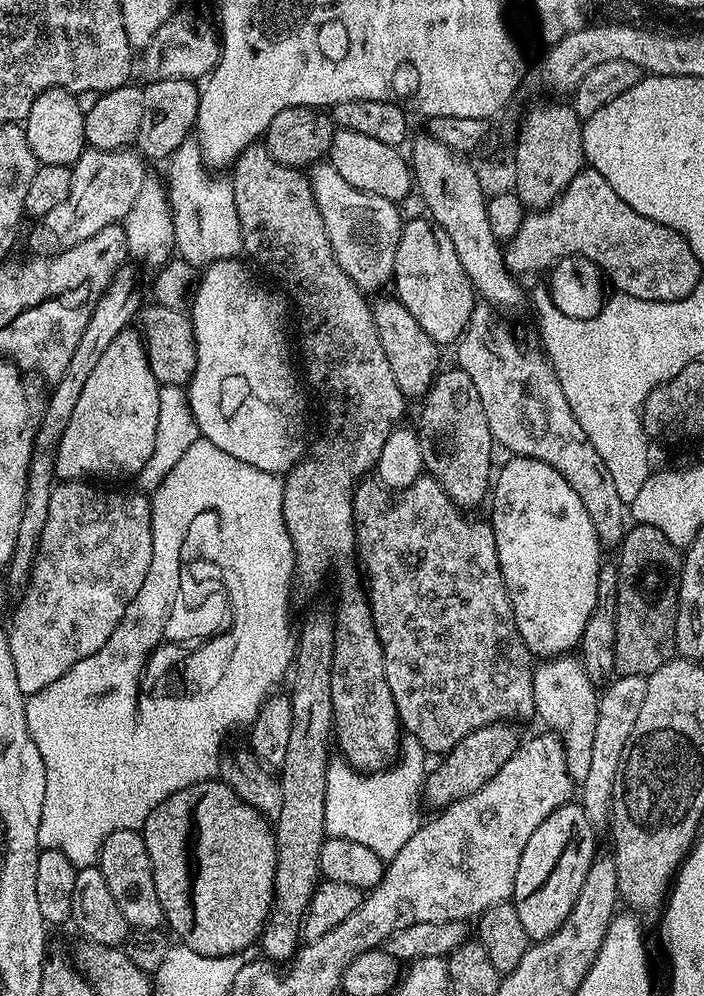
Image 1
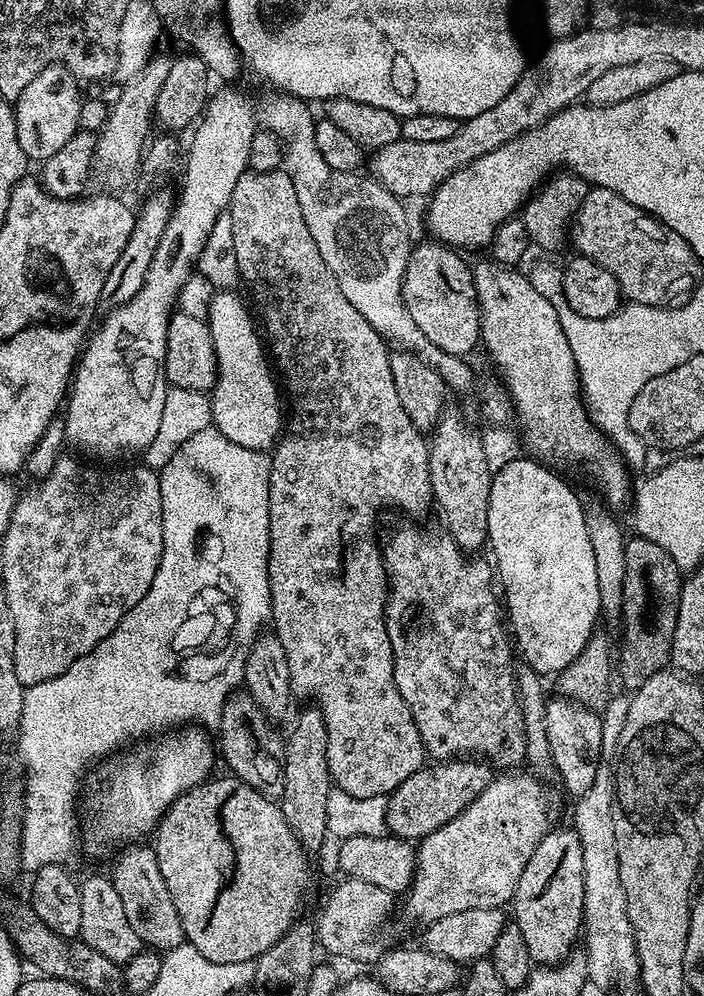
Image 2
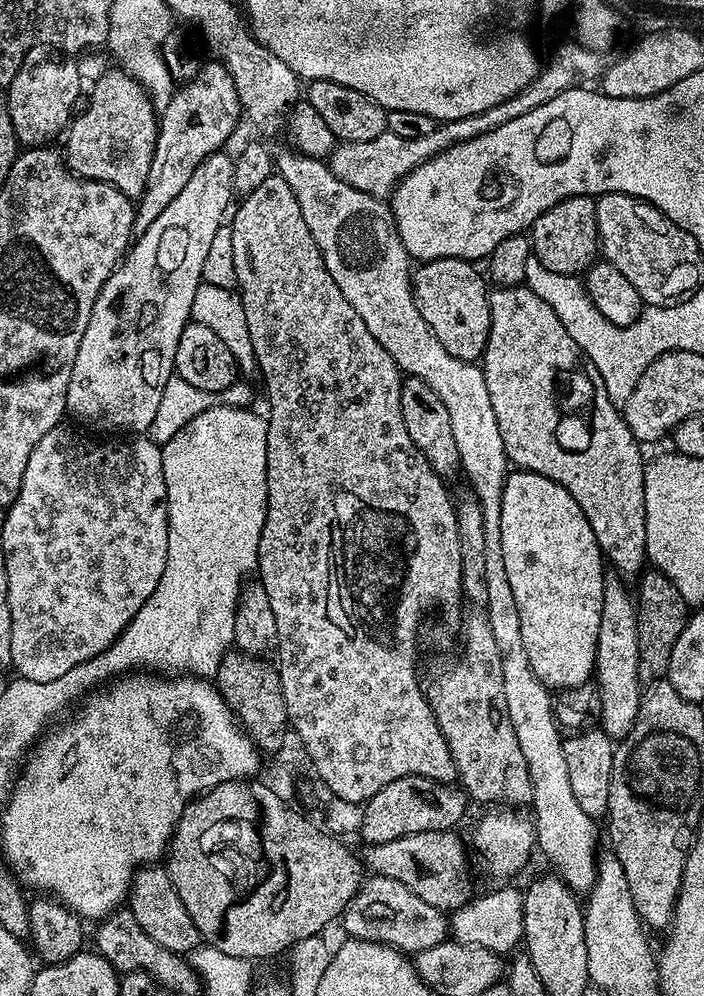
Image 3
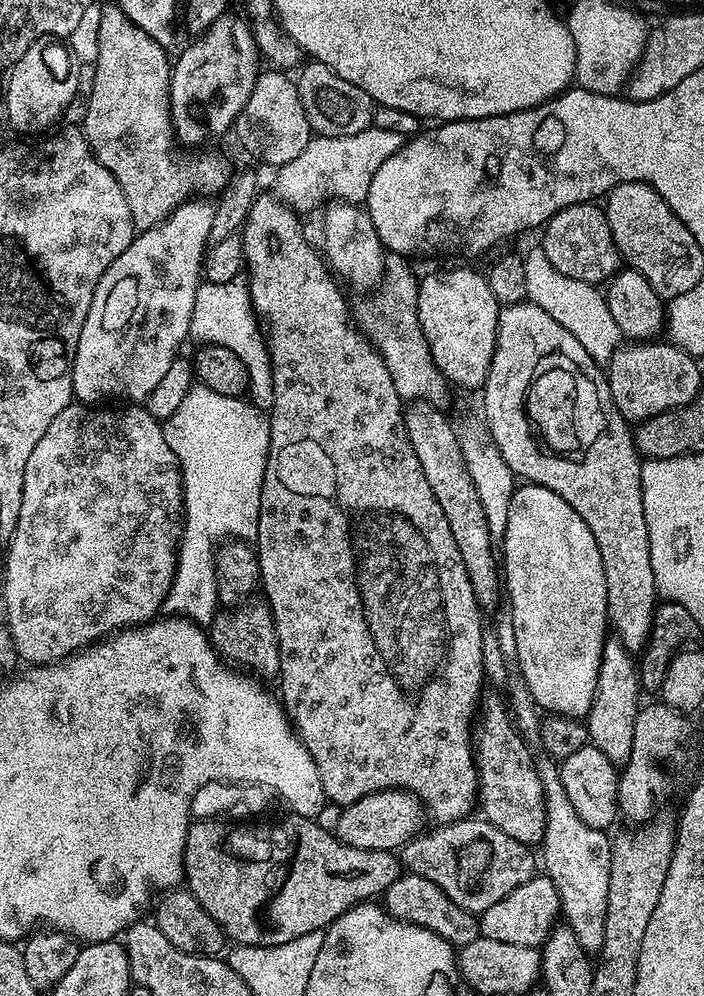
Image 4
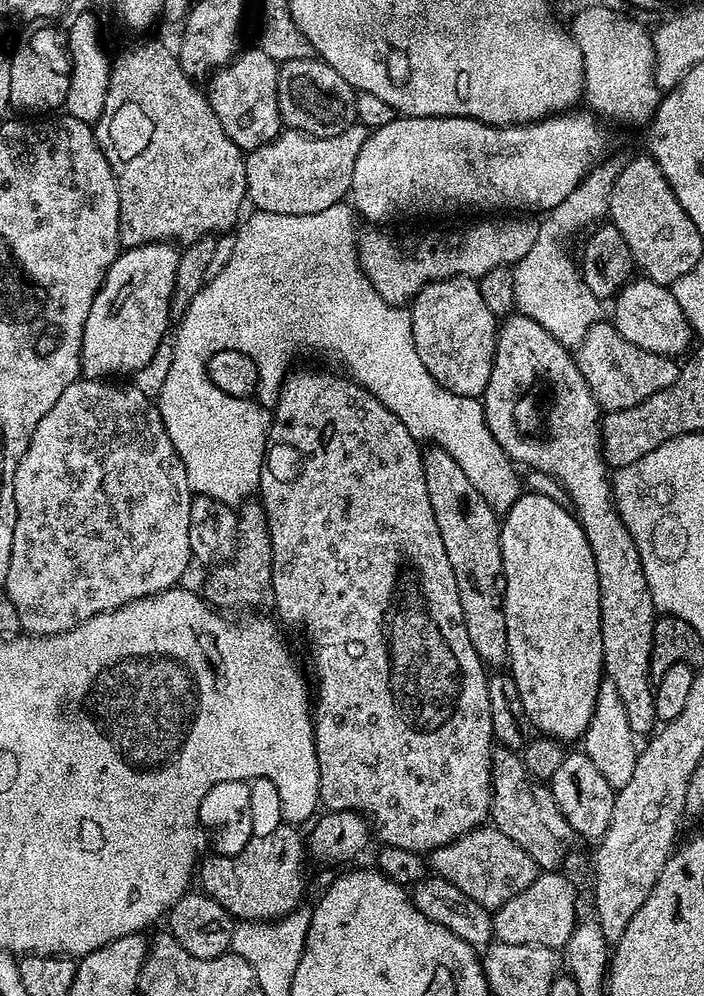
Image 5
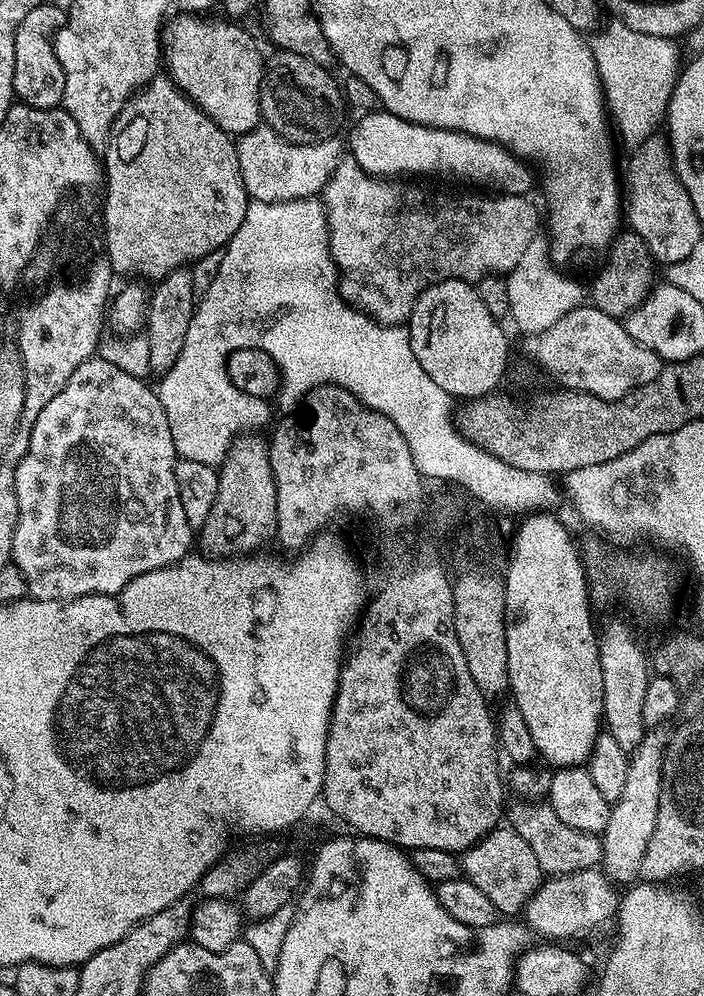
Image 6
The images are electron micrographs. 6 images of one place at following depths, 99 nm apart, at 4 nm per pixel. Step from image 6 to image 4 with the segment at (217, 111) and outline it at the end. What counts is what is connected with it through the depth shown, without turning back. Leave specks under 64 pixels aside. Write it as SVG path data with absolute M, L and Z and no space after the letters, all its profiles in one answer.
M284 70L267 71L257 75L254 90L236 119L234 136L254 159L279 166L302 154L314 133L306 118L306 110L302 110L302 98L298 98L295 79Z

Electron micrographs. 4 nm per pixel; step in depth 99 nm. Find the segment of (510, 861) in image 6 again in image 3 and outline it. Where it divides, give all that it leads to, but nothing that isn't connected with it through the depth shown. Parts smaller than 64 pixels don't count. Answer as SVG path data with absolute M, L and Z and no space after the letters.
M455 831L423 832L398 838L394 842L369 844L362 852L364 867L373 876L394 878L402 886L410 886L418 898L430 902L430 906L451 914L470 900L468 894L468 852Z

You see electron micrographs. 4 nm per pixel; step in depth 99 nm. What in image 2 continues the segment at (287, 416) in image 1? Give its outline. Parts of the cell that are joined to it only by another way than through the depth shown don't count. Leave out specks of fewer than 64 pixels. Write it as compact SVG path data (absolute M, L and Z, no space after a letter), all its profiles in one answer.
M220 290L209 303L208 329L214 338L218 362L216 385L210 393L212 422L219 432L230 438L230 442L238 442L238 446L255 452L264 452L275 445L282 432L282 392L270 367L257 321L236 294L232 290Z

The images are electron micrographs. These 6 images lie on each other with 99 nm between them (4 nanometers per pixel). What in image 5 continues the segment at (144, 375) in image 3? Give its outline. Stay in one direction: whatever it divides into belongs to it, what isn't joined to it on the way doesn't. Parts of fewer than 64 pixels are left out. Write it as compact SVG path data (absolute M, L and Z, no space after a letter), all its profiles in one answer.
M168 242L124 248L110 266L104 285L94 298L94 306L90 306L82 336L80 370L87 379L128 378L131 372L142 371L155 358L168 332L168 323L174 320L172 291L176 288L180 252L172 248L175 247Z

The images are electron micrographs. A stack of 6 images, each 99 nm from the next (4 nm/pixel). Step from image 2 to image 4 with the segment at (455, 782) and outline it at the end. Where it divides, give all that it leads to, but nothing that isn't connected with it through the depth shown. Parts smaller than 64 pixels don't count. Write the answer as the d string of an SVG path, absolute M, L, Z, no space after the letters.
M383 788L380 792L366 794L366 798L358 798L358 802L343 805L334 835L346 846L358 846L358 850L390 852L403 849L425 827L423 819L420 799L414 793L402 788Z

